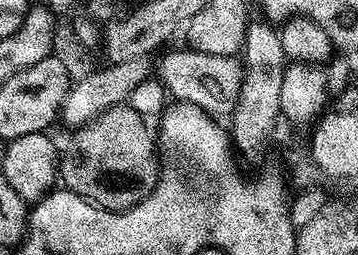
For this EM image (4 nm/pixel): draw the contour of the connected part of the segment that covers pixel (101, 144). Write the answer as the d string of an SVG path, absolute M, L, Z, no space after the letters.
M128 104L114 106L96 116L90 122L77 127L67 144L66 150L60 154L60 182L65 189L73 194L79 194L92 206L102 210L127 210L140 200L144 200L156 188L160 177L160 154L156 149L156 138L150 135L147 119L140 116Z

